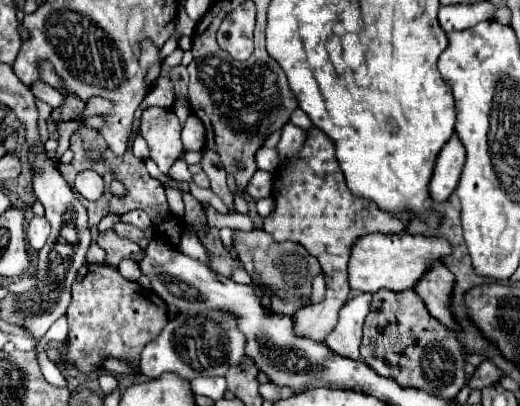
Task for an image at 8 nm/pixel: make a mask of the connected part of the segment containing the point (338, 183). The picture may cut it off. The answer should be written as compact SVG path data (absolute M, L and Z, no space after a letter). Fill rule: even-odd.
M318 128L308 130L308 140L300 152L300 160L280 166L274 172L274 200L276 206L272 214L264 218L264 230L278 242L292 240L302 244L320 260L326 276L324 302L306 306L302 312L294 314L294 334L308 336L310 340L324 340L338 324L338 312L348 300L350 286L346 266L350 258L350 244L358 236L370 232L398 234L404 230L404 222L386 212L380 212L374 202L358 198L348 190L336 160L336 146Z

